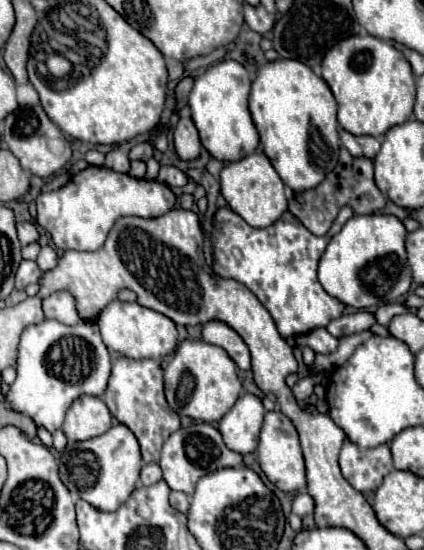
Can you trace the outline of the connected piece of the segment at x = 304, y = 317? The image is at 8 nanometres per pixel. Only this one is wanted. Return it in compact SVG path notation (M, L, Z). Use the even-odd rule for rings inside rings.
M345 206L331 230L325 236L315 236L291 212L285 212L267 228L251 228L231 208L221 208L213 218L211 232L213 270L223 278L233 278L245 284L269 310L283 338L327 326L331 320L343 314L345 306L321 288L317 280L317 264L333 234L339 232L351 216L353 210Z

